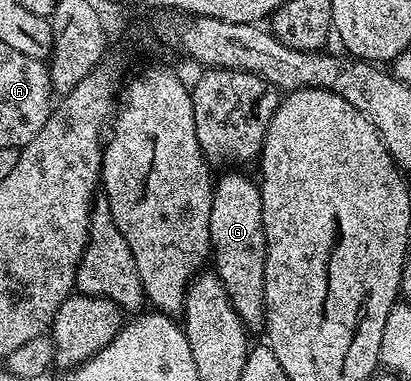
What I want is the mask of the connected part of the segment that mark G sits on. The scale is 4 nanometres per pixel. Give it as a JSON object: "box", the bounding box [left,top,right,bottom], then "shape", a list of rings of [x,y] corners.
{"box":[210,168,266,331],"shape":[[[232,168],[229,174],[224,174],[215,179],[212,188],[212,203],[210,204],[210,262],[213,262],[214,273],[222,280],[222,284],[226,288],[226,292],[232,301],[232,307],[249,331],[259,331],[264,325],[264,269],[266,268],[266,236],[264,235],[264,225],[262,224],[262,196],[260,195],[259,185],[255,181],[252,182],[244,174],[239,174],[239,169]]]}

